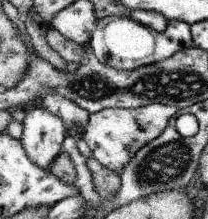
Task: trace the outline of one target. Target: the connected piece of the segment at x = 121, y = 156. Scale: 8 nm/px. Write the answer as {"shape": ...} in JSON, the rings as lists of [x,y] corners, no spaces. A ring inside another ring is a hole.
{"shape":[[[161,103],[150,104],[139,109],[104,108],[89,115],[82,139],[89,146],[93,158],[119,177],[127,163],[150,142],[163,134],[169,121],[179,114],[179,109]]]}

